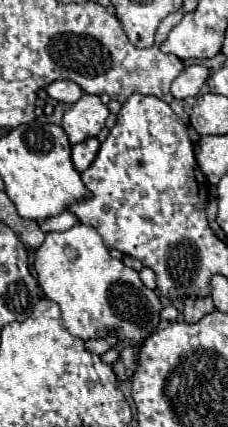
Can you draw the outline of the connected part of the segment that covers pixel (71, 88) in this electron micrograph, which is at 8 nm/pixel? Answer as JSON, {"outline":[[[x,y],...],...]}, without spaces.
{"outline":[[[53,81],[49,87],[47,87],[47,95],[59,103],[67,103],[67,105],[73,105],[81,99],[81,87],[73,81]]]}

